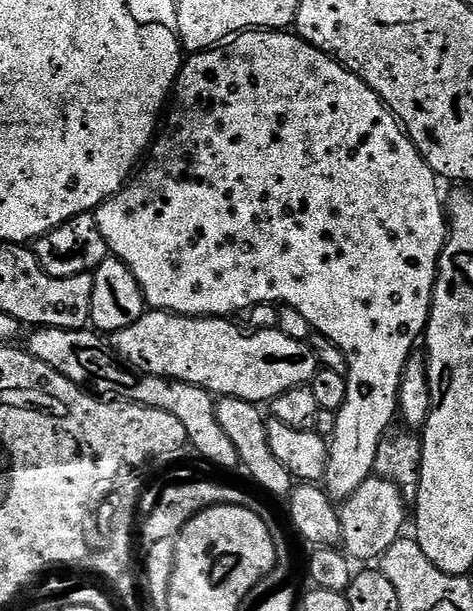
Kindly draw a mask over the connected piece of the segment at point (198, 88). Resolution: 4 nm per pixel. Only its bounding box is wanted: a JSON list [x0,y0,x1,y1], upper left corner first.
[93,29,449,501]

